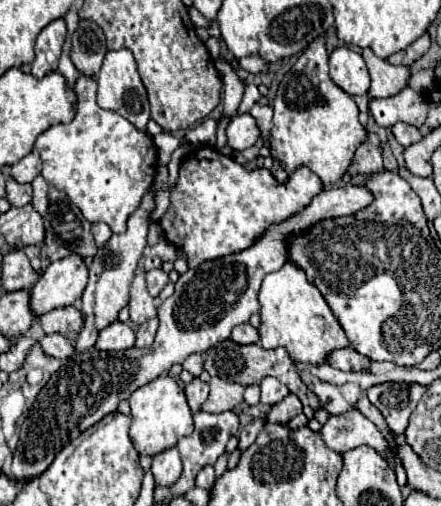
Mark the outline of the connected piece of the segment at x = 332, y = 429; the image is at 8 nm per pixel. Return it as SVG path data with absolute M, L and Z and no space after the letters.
M350 409L340 415L330 415L330 419L326 421L320 433L324 443L338 453L354 449L358 445L370 445L380 455L386 455L386 461L396 471L398 483L406 485L406 471L396 463L396 459L388 451L386 439L378 431L378 427L370 419L366 419L358 409Z

